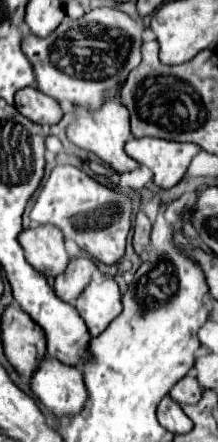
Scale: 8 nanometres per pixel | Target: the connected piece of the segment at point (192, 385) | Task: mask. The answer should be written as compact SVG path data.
M190 373L184 375L184 377L172 387L172 391L170 391L170 397L172 397L176 403L180 403L180 405L194 403L194 401L198 401L200 395L202 395L202 389L200 389L196 377L190 375Z

